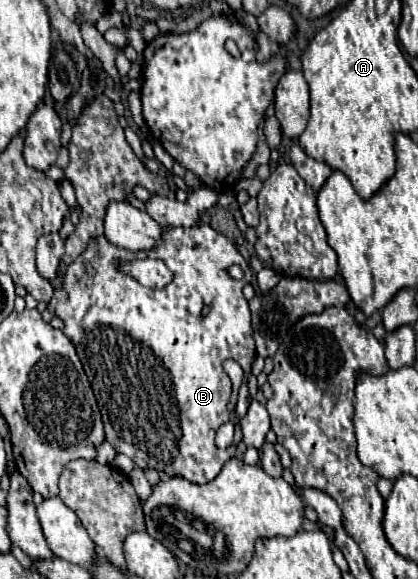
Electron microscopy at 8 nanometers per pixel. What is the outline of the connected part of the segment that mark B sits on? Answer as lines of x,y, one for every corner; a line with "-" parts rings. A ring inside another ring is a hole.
197,223
193,227
163,227
161,237
159,245
151,251
119,249
111,245
105,235
89,239
87,249
71,265
67,265
63,283
55,289
47,309
65,323
63,333
75,345
87,379
91,381
111,447
117,453
127,455
141,469
155,469
161,475
183,477
191,483
209,483
219,475
221,467
235,457
237,443
241,441
241,427
235,425
235,441
229,449
219,451
213,445
215,431
229,421
227,401
231,395
231,381
221,367
225,359
235,359
245,371
245,379
239,389
237,417
243,417
249,407
247,379
255,359
255,339
243,287
251,281
251,267
237,247
207,223
-
141,257
163,259
173,273
173,281
163,289
149,289
115,269
113,261
117,259
123,261
-
231,265
239,265
243,269
245,277
241,281
229,275
227,269
-
207,303
211,303
213,309
203,315
201,309

